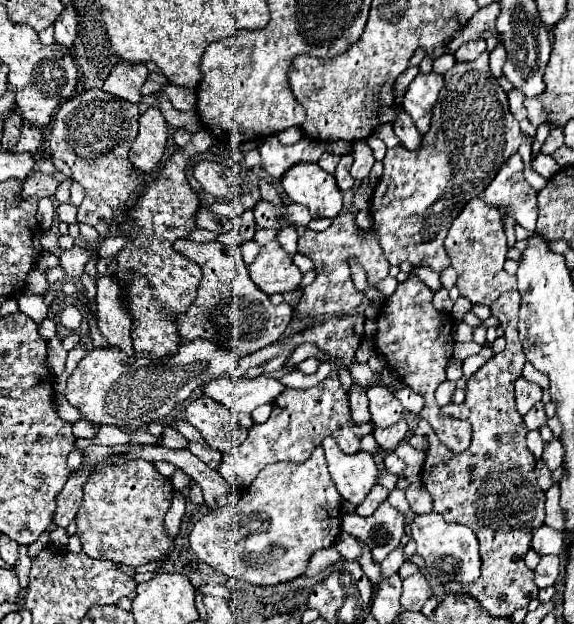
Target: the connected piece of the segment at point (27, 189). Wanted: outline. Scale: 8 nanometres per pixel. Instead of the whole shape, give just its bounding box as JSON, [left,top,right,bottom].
[19,173,57,199]

